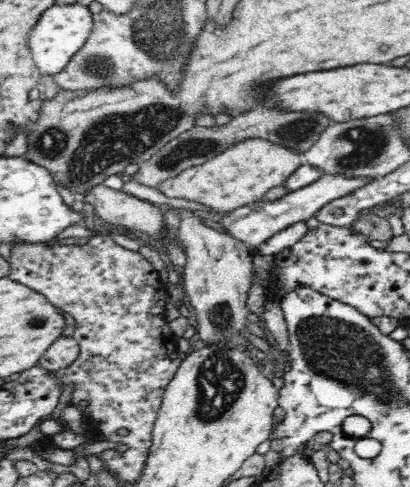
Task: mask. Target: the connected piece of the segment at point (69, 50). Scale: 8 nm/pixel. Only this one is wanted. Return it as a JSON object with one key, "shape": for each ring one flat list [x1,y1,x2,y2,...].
{"shape":[[80,3,58,4,46,9,36,24,30,29,28,46,40,74,48,76,60,72,85,44,93,27,93,13,88,5]]}

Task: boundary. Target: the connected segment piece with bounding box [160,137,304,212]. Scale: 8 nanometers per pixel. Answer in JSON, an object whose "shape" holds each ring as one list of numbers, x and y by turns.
{"shape":[[250,137,236,141,222,152,202,164,192,166,168,178,160,184,160,190,172,198,188,198,212,206,216,210,230,212,238,207,256,202,269,190,281,186,283,182,304,164,303,153,290,147,270,142,262,137]]}

